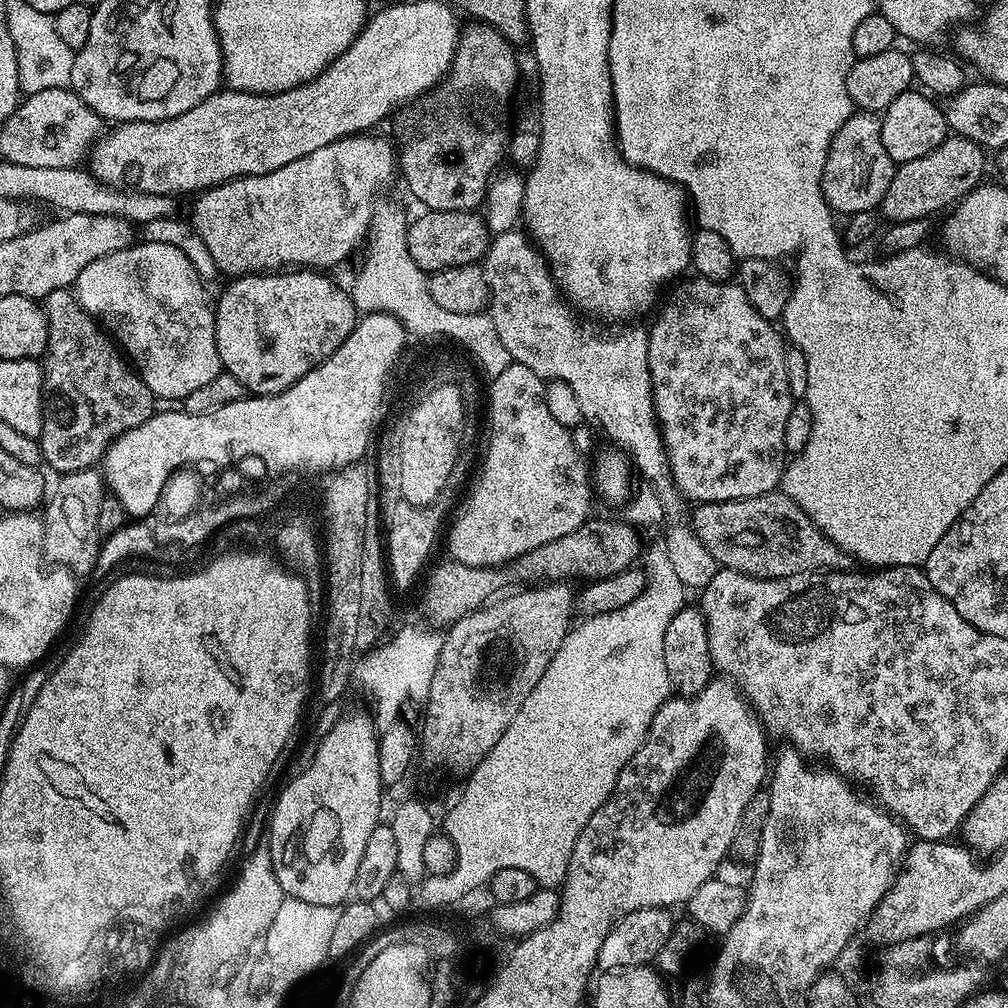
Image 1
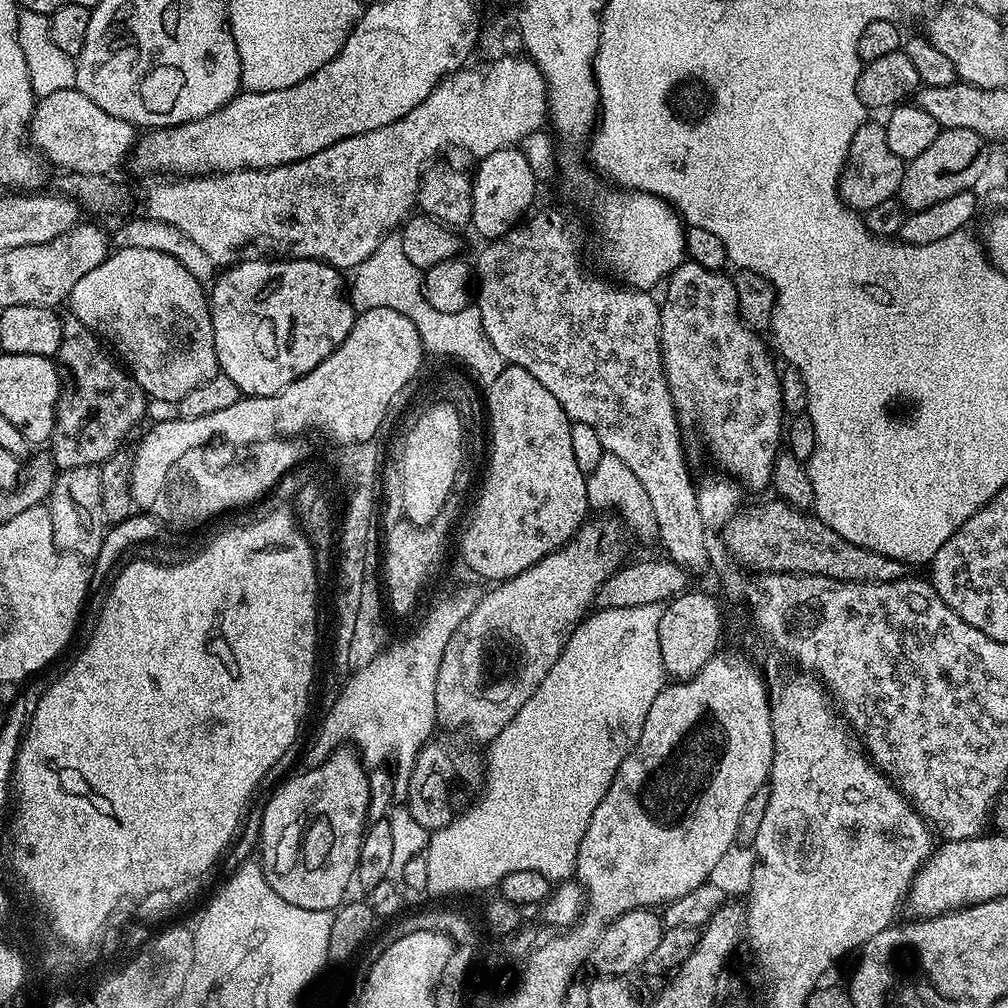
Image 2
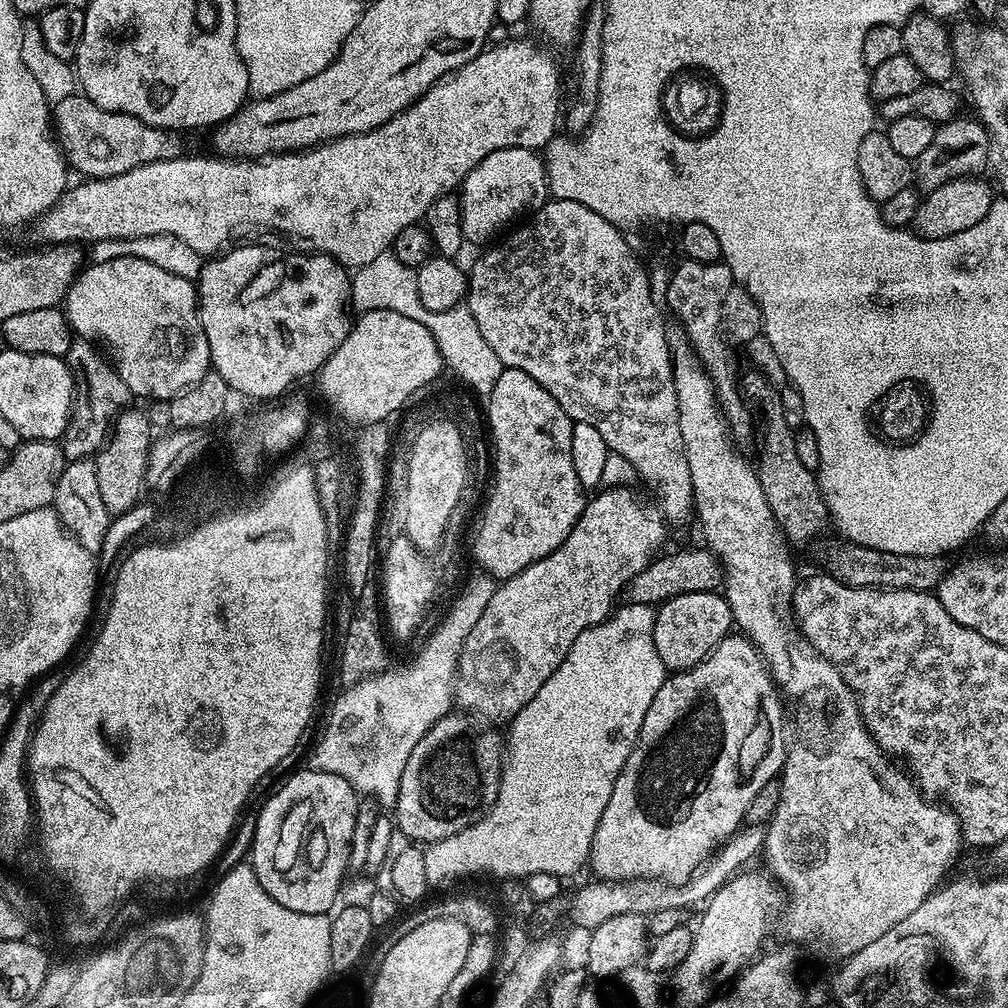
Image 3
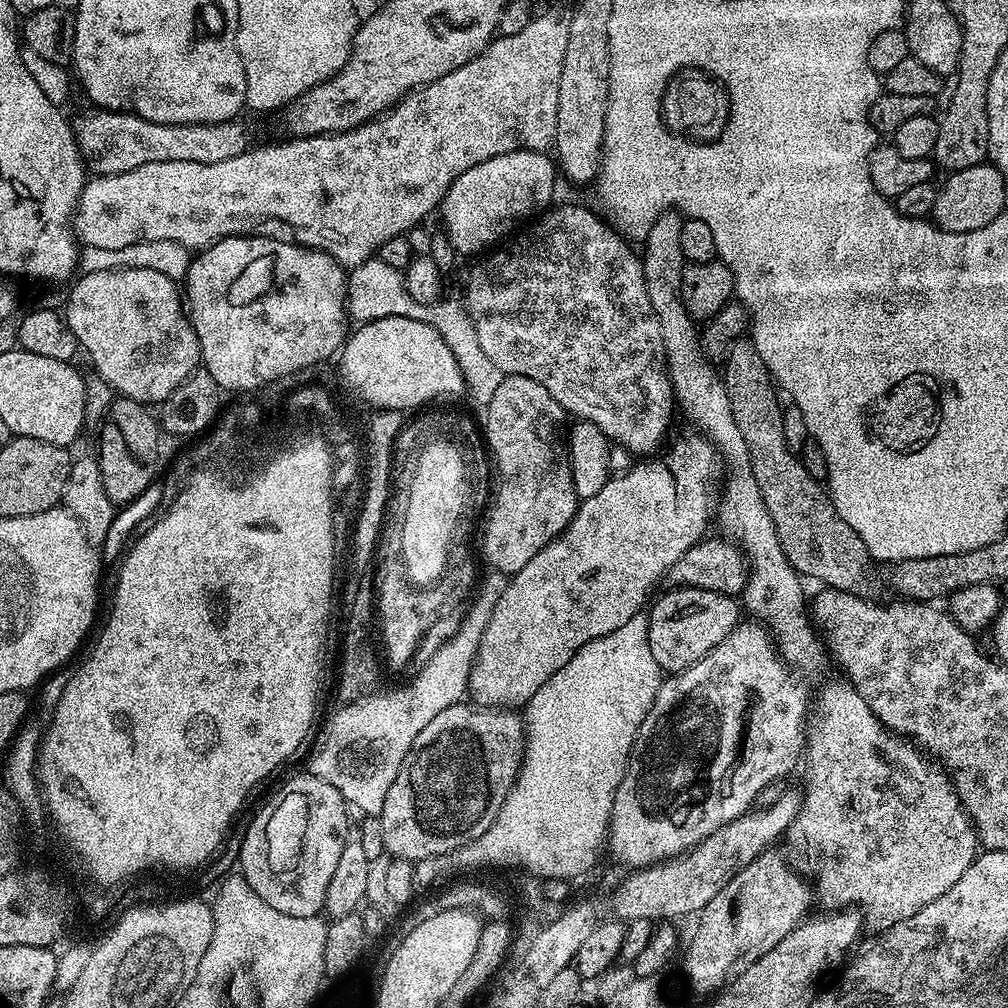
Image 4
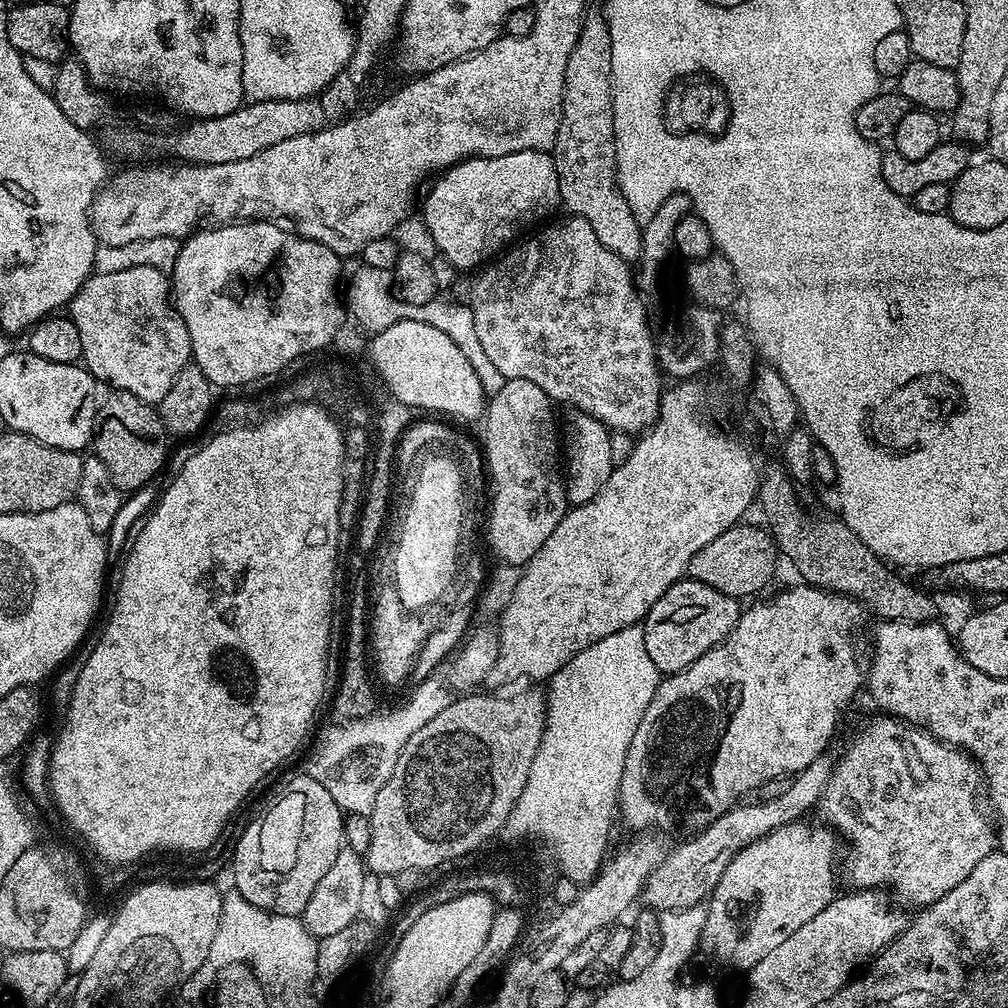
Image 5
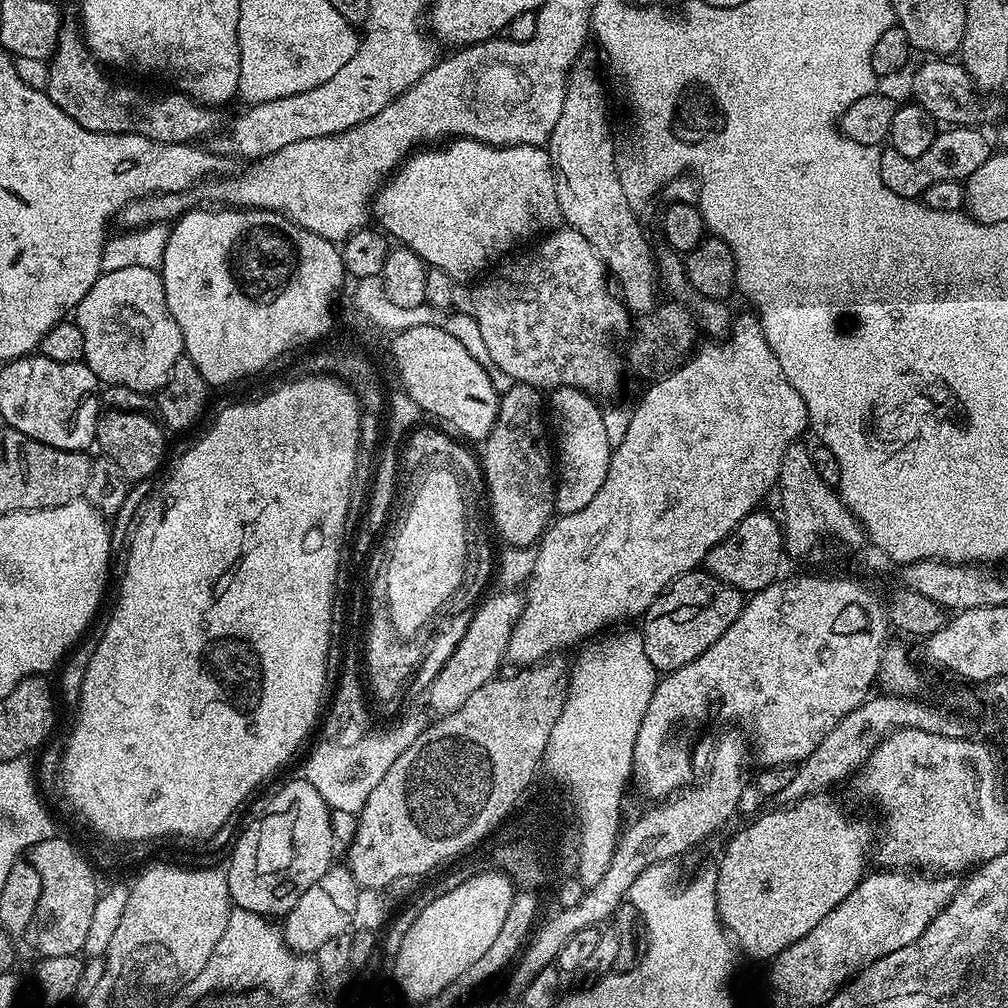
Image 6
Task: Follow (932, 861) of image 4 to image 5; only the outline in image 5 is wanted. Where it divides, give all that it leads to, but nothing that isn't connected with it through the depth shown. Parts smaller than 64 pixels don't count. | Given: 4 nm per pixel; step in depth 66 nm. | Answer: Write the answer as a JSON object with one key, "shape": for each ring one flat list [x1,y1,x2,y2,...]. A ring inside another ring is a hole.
{"shape":[[880,714,877,717,877,720,870,721,849,742,848,749,841,754,840,760,838,756,838,759,833,763,832,773,826,782,824,793,820,795,818,812,824,815,822,817,823,823,839,833,843,843,845,840,852,847,848,852,848,880,852,883,849,885,853,889,875,888,877,890,890,890,891,895,901,905,920,904,916,906,927,906,934,903,938,898,942,898,950,890,954,890,954,886,958,886,958,882,962,882,962,878,968,877,970,870,974,870,974,866,978,866,978,862,982,862,982,858,989,856,997,847,998,836,990,823,989,817,987,820,980,813,980,808,976,805,976,796,972,793,971,786,968,785,975,776,977,779,978,768,967,752,961,752,959,748,954,748,945,741,937,740,931,732,923,727,903,723,887,714]]}

